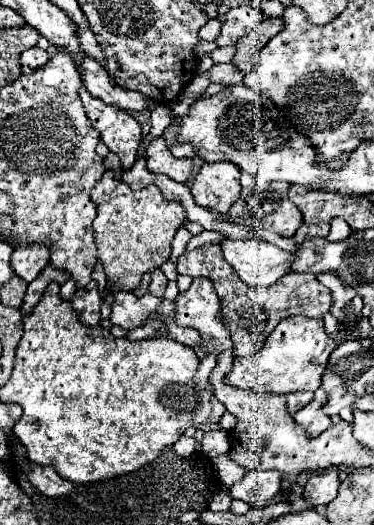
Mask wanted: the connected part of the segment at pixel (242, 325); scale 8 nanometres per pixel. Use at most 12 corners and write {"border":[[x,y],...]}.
{"border":[[219,244],[179,256],[177,272],[215,284],[235,356],[257,352],[293,314],[323,318],[315,274],[251,288]]}

